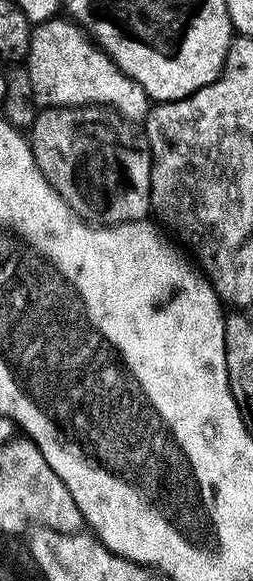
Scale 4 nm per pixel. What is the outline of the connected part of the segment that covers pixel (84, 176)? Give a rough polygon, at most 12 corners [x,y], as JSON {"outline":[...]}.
{"outline":[[47,107],[29,140],[72,213],[103,227],[152,212],[132,122]]}

